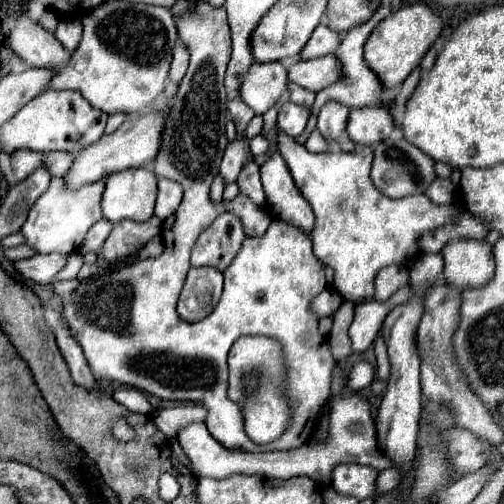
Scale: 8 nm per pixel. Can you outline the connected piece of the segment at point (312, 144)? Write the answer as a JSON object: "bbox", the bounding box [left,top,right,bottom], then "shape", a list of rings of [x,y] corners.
{"bbox":[306,129,330,153],"shape":[[[314,129],[312,133],[310,133],[310,137],[308,137],[308,141],[306,141],[306,147],[310,149],[310,151],[314,151],[314,153],[320,153],[320,151],[328,151],[330,149],[330,141],[328,139],[322,139],[322,135],[320,135],[320,131],[318,129]]]}

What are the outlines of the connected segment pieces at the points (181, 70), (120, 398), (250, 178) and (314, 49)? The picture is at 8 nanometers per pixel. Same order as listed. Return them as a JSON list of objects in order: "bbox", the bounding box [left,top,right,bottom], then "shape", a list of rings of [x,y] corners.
[{"bbox":[168,41,190,83],"shape":[[[178,41],[176,47],[174,47],[172,67],[170,67],[170,73],[168,73],[168,81],[180,83],[180,81],[182,81],[182,75],[184,75],[186,69],[188,69],[188,61],[190,61],[190,55],[188,55],[186,47],[182,45],[182,41]]]},{"bbox":[112,389,152,413],"shape":[[[118,389],[118,391],[114,391],[112,397],[132,413],[150,413],[152,411],[152,405],[148,403],[146,395],[138,389]]]},{"bbox":[238,161,266,207],"shape":[[[246,161],[244,169],[238,175],[238,185],[240,185],[240,193],[248,195],[256,205],[266,207],[266,195],[262,191],[262,183],[260,183],[260,175],[258,175],[258,165],[254,161]]]},{"bbox":[300,23,340,61],"shape":[[[324,23],[318,25],[312,33],[312,37],[308,39],[308,43],[304,45],[304,49],[300,51],[300,59],[306,61],[306,59],[314,59],[314,57],[324,57],[324,55],[330,55],[338,49],[338,43],[340,43],[340,35],[332,29],[328,29]]]}]

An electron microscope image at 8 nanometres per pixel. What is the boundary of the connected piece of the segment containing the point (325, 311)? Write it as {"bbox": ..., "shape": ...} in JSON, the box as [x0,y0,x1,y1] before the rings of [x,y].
{"bbox":[312,287,342,317],"shape":[[[328,287],[322,295],[318,295],[318,297],[314,299],[314,303],[312,303],[314,311],[318,313],[318,317],[328,317],[328,315],[332,315],[340,305],[342,305],[342,297],[340,297],[334,289],[330,289],[330,287]]]}

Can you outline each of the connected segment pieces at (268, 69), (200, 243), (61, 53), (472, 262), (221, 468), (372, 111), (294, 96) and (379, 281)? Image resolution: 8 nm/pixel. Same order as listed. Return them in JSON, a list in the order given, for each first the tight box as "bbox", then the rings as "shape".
[{"bbox":[240,63,290,113],"shape":[[[254,63],[240,77],[240,99],[254,109],[254,113],[266,113],[282,95],[290,91],[288,73],[284,63]]]},{"bbox":[190,213,246,271],"shape":[[[222,213],[198,237],[192,249],[190,263],[192,267],[208,265],[224,271],[238,255],[244,239],[246,239],[246,233],[244,233],[242,221],[234,213]]]},{"bbox":[8,13,70,71],"shape":[[[26,13],[18,15],[8,41],[12,51],[28,63],[28,67],[48,67],[60,71],[70,59],[70,53],[62,47],[62,43],[58,43],[50,31],[44,31],[38,23],[30,21]]]},{"bbox":[440,239,494,289],"shape":[[[458,239],[458,243],[442,247],[440,253],[444,257],[444,279],[458,289],[480,287],[494,277],[492,245],[484,239]]]},{"bbox":[178,395,390,485],"shape":[[[338,395],[332,403],[330,411],[330,435],[324,443],[312,441],[308,445],[302,445],[296,451],[274,451],[274,453],[238,453],[222,447],[212,435],[208,433],[204,423],[192,423],[184,427],[178,433],[178,443],[182,445],[184,453],[190,459],[192,473],[196,477],[228,477],[232,473],[248,473],[248,475],[264,475],[264,477],[278,477],[278,479],[290,479],[298,475],[308,475],[320,485],[330,483],[330,473],[334,465],[338,463],[360,463],[370,465],[378,471],[388,469],[390,461],[382,451],[378,451],[378,441],[374,435],[374,419],[370,411],[370,403],[360,395]]]},{"bbox":[346,107,394,145],"shape":[[[364,107],[352,109],[346,131],[350,139],[358,145],[376,145],[390,137],[394,121],[384,107]]]},{"bbox":[290,87,316,107],"shape":[[[292,87],[290,91],[290,101],[296,105],[304,105],[304,107],[312,107],[316,93],[314,91],[306,91],[304,87]]]},{"bbox":[374,265,408,301],"shape":[[[390,265],[384,267],[382,271],[378,271],[374,283],[376,283],[376,291],[374,291],[374,299],[376,301],[388,301],[400,287],[406,287],[408,283],[408,269],[406,267],[398,267],[398,265]]]}]

